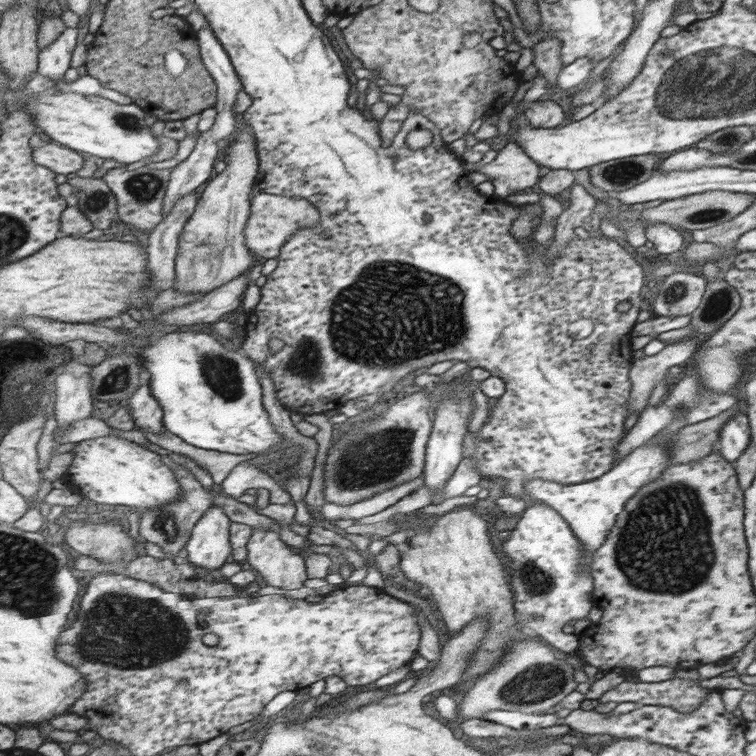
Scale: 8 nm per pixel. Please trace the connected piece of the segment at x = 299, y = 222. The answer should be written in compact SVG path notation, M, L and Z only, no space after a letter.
M261 192L253 199L251 222L247 227L247 244L252 252L267 259L283 254L283 248L303 228L313 228L321 222L319 208L307 198Z

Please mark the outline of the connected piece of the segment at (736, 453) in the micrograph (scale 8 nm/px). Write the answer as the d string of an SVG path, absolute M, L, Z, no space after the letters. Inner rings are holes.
M736 414L719 430L718 452L733 464L749 447L751 441L749 421L745 414Z

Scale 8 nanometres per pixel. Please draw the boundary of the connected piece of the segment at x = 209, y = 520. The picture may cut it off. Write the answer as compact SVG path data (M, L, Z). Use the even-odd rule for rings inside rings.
M220 505L212 507L196 525L187 546L188 561L209 570L222 568L235 548L232 542L233 520Z

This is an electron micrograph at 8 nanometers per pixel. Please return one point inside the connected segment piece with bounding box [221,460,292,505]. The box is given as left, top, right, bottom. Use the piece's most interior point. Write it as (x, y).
(246, 475)

